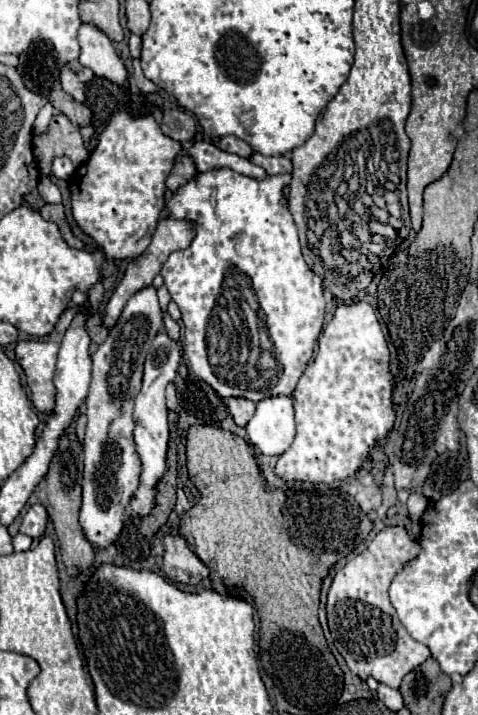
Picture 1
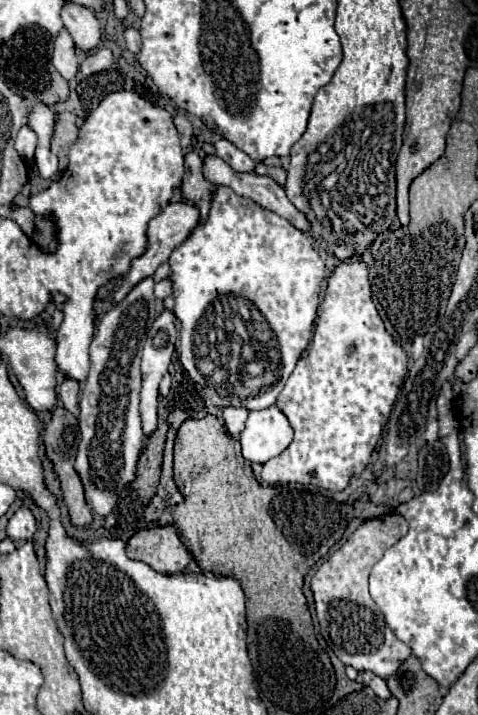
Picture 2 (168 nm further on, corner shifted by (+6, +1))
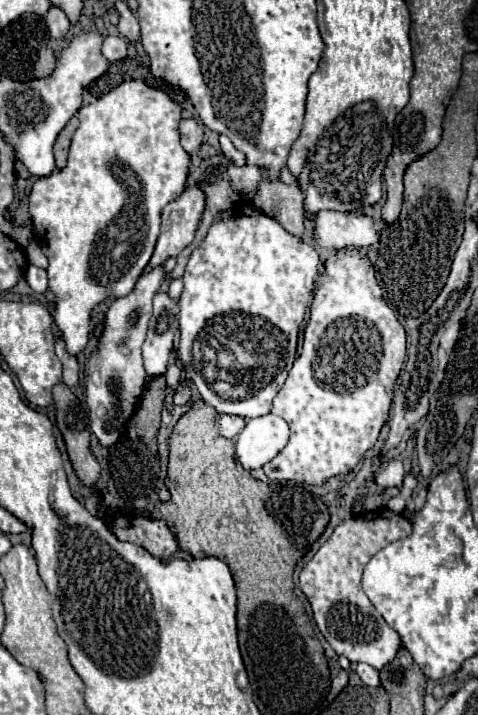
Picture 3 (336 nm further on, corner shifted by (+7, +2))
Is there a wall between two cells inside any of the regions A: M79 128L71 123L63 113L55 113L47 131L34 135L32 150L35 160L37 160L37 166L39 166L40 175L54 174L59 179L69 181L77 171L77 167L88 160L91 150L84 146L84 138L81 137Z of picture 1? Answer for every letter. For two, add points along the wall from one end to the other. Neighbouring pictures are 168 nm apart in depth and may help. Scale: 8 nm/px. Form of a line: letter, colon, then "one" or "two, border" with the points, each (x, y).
A: two, border (76, 167), (65, 155), (58, 156), (51, 163), (52, 173)

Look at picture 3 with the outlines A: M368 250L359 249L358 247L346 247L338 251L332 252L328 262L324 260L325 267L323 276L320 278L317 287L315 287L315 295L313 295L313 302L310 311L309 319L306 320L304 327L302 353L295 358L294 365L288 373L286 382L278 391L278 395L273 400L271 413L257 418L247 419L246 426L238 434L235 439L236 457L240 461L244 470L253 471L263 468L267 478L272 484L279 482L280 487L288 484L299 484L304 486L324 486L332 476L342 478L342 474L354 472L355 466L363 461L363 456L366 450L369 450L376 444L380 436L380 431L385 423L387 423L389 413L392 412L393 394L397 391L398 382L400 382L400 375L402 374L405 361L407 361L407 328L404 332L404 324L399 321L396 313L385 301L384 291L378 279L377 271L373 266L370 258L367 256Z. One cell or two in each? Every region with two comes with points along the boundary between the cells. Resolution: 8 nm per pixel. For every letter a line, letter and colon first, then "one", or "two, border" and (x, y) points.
A: two, border (271, 413), (279, 415), (285, 421), (288, 427), (288, 438), (277, 454), (262, 467)

